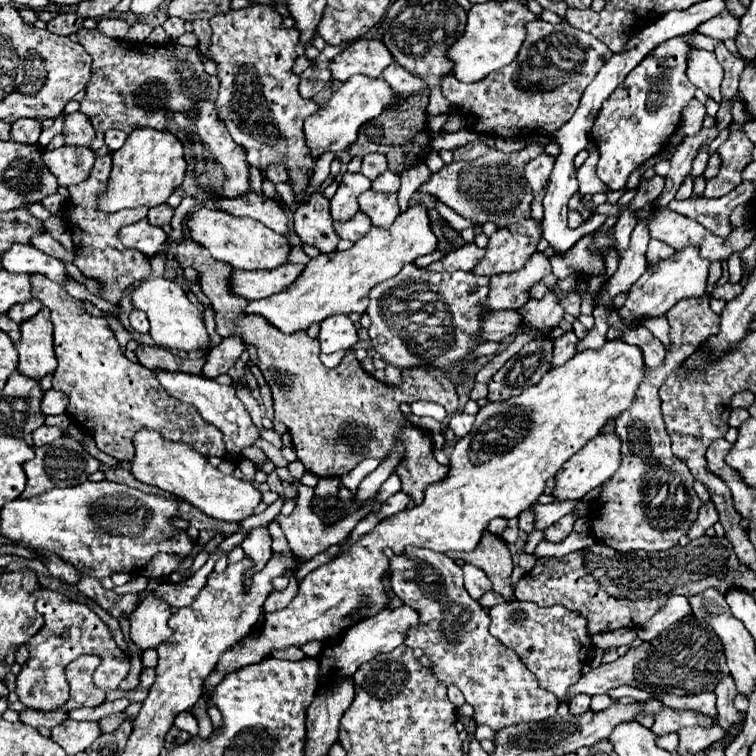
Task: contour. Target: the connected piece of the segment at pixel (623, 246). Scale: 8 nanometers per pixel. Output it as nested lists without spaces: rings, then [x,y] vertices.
[[[623,212],[621,218],[617,218],[617,224],[613,226],[613,238],[615,238],[619,254],[629,248],[629,238],[633,228],[635,228],[635,218],[631,216],[631,212]]]

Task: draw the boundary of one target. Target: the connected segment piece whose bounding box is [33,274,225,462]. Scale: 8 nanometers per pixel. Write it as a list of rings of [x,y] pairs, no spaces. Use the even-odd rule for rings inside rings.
[[[33,276],[33,296],[51,310],[55,328],[53,338],[59,366],[53,374],[53,388],[69,396],[65,414],[93,436],[101,452],[131,462],[135,454],[133,436],[143,428],[157,430],[165,440],[191,444],[205,458],[213,450],[225,450],[217,428],[209,426],[193,406],[169,396],[153,370],[133,364],[121,354],[119,342],[105,318],[89,316],[81,300],[69,296],[65,288],[45,276]]]

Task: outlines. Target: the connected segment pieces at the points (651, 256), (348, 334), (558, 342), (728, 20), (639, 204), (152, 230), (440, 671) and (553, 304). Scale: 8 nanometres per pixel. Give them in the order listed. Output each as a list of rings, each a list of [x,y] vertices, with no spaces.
[[[651,240],[649,248],[647,248],[647,264],[649,266],[657,264],[659,260],[665,260],[665,258],[669,258],[673,254],[675,254],[675,250],[669,244],[665,244],[661,240]]]
[[[341,314],[341,316],[329,316],[329,320],[321,322],[319,340],[321,340],[321,350],[325,354],[331,354],[337,350],[351,348],[359,338],[349,316]]]
[[[565,332],[563,336],[555,338],[555,352],[553,352],[553,360],[551,360],[551,366],[561,366],[565,364],[569,358],[573,358],[577,354],[577,342],[579,338],[575,336],[575,332]]]
[[[721,12],[721,16],[715,16],[713,20],[707,20],[705,24],[697,26],[697,32],[713,38],[713,40],[719,40],[719,42],[725,42],[729,38],[737,38],[739,34],[739,18],[729,14],[729,12]]]
[[[653,176],[651,180],[643,180],[637,190],[637,196],[629,202],[629,206],[635,206],[635,210],[643,208],[647,202],[653,202],[659,196],[659,192],[663,192],[663,188],[665,188],[663,176]]]
[[[143,218],[139,222],[123,226],[119,232],[119,240],[125,246],[137,248],[147,256],[155,256],[161,250],[161,244],[167,240],[167,234],[161,228],[149,224],[147,218]]]
[[[407,548],[403,554],[395,554],[393,550],[385,550],[389,558],[389,570],[391,570],[391,586],[393,592],[403,600],[403,604],[415,608],[421,616],[421,624],[417,628],[409,630],[409,638],[405,644],[409,648],[421,648],[425,656],[431,662],[433,676],[443,686],[457,686],[467,704],[473,706],[475,714],[473,720],[477,724],[485,724],[491,730],[501,730],[511,724],[521,722],[537,722],[545,720],[557,714],[559,700],[551,692],[545,692],[535,674],[521,662],[521,658],[509,650],[501,640],[491,636],[489,632],[489,614],[481,608],[479,602],[475,602],[463,588],[463,570],[457,566],[449,556],[427,550],[427,548]]]
[[[549,290],[549,296],[541,300],[529,300],[529,304],[525,304],[525,308],[521,308],[519,312],[521,316],[525,316],[525,324],[531,330],[543,330],[543,332],[549,332],[553,326],[559,326],[565,314],[565,310],[557,302],[555,290]]]

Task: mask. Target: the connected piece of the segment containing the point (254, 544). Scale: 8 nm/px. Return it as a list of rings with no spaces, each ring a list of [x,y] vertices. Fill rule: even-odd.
[[[255,528],[247,534],[247,538],[243,540],[241,544],[245,556],[251,560],[251,568],[245,572],[245,586],[249,588],[251,584],[251,578],[255,572],[259,572],[271,558],[271,536],[269,536],[269,530],[267,528]]]

